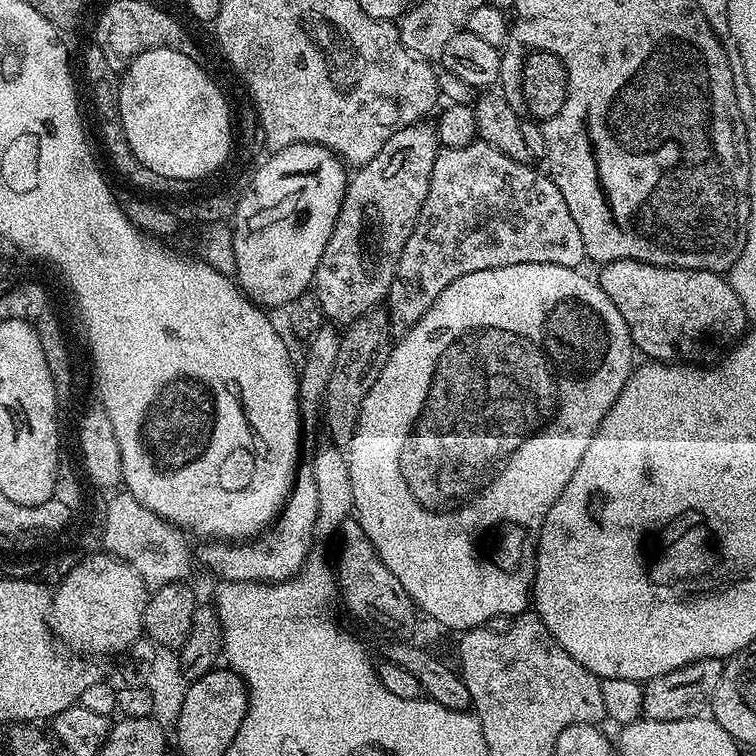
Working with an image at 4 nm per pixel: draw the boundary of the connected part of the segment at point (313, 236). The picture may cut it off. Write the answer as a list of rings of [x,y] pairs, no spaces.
[[[320,144],[286,146],[275,149],[271,155],[252,174],[252,180],[240,197],[236,215],[230,224],[236,263],[234,279],[241,292],[265,310],[283,309],[294,298],[313,287],[316,267],[322,258],[322,250],[326,250],[326,242],[330,242],[334,222],[338,222],[344,191],[347,190],[350,179],[344,161]]]

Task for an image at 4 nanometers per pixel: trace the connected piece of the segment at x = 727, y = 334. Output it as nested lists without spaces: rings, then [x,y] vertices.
[[[615,260],[603,265],[599,271],[600,289],[610,298],[610,302],[614,302],[614,306],[618,306],[630,330],[635,351],[639,355],[641,352],[649,361],[712,362],[725,350],[731,349],[749,331],[750,321],[746,310],[742,302],[738,302],[738,294],[734,294],[721,273],[654,266],[637,260]]]

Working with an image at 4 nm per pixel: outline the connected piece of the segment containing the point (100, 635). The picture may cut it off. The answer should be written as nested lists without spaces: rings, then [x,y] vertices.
[[[99,554],[100,556],[88,556],[81,564],[76,564],[68,573],[64,576],[64,581],[61,582],[57,588],[54,588],[52,592],[52,615],[50,617],[50,623],[52,631],[65,645],[69,644],[71,651],[76,654],[83,654],[88,658],[104,658],[100,656],[112,656],[115,652],[124,652],[136,639],[141,639],[144,630],[144,615],[146,614],[146,606],[148,605],[148,597],[150,595],[150,589],[145,584],[144,579],[140,577],[140,571],[134,566],[130,566],[124,560],[120,560],[117,556],[111,554]]]

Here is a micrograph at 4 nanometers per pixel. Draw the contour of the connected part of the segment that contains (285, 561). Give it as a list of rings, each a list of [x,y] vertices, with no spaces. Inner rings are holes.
[[[301,467],[296,474],[296,481],[292,484],[292,493],[288,501],[284,503],[284,509],[276,518],[275,524],[267,532],[261,532],[259,536],[243,542],[204,542],[199,549],[195,549],[194,556],[213,572],[220,576],[221,581],[233,580],[234,582],[258,582],[259,584],[281,584],[292,576],[297,576],[304,569],[305,562],[313,555],[312,540],[316,531],[316,519],[318,518],[318,482],[311,467]]]

